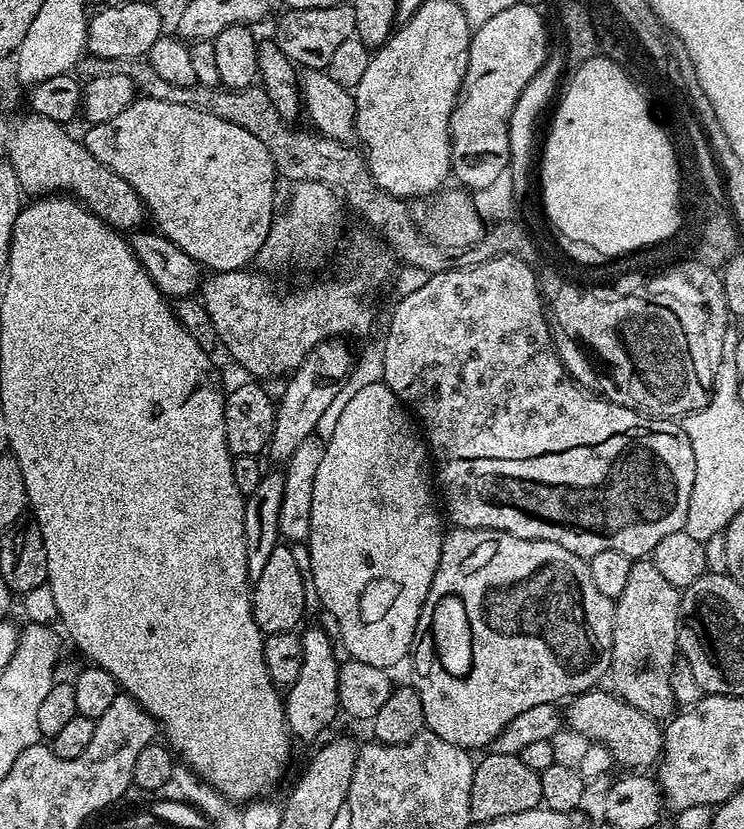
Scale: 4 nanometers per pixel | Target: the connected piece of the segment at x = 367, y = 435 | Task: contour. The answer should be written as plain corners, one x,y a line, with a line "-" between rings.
383,382
363,387
347,403
334,434
326,439
325,454
314,477
306,541
319,607
336,619
340,640
351,659
388,670
391,664
411,653
420,611
438,570
446,531
432,488
434,492
430,449
409,409

